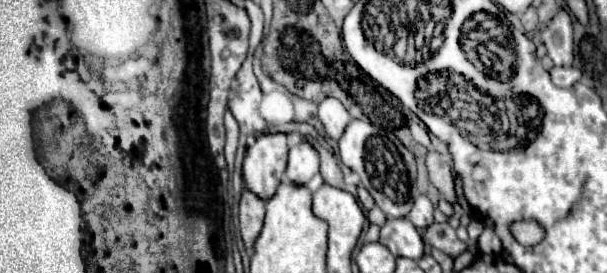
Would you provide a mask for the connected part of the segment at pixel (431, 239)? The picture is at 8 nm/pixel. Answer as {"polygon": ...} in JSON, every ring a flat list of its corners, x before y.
{"polygon":[[432,223,426,231,424,231,424,243,430,247,436,247,452,257,458,257,462,251,466,251,468,245,472,245,474,241,460,241,456,237,456,231,448,225,448,223]]}

